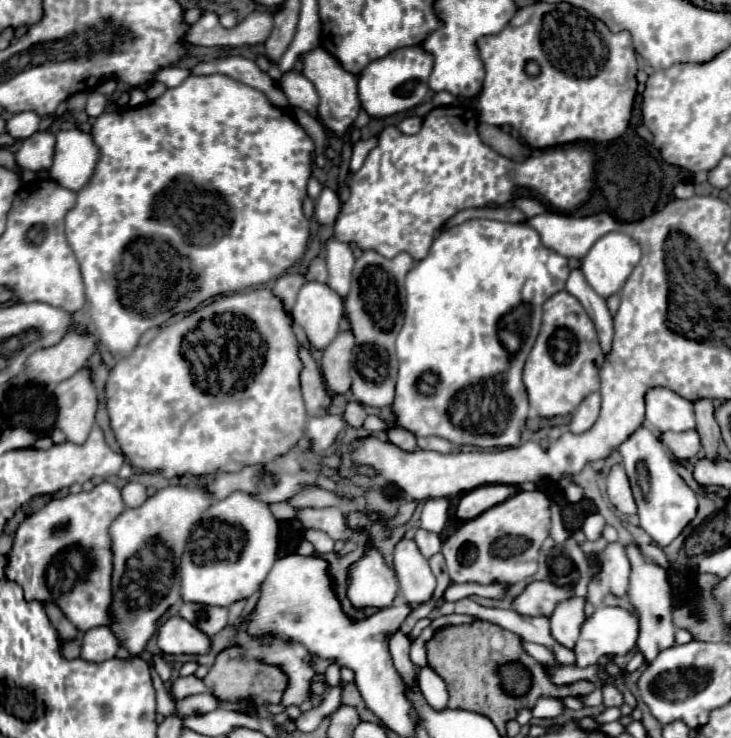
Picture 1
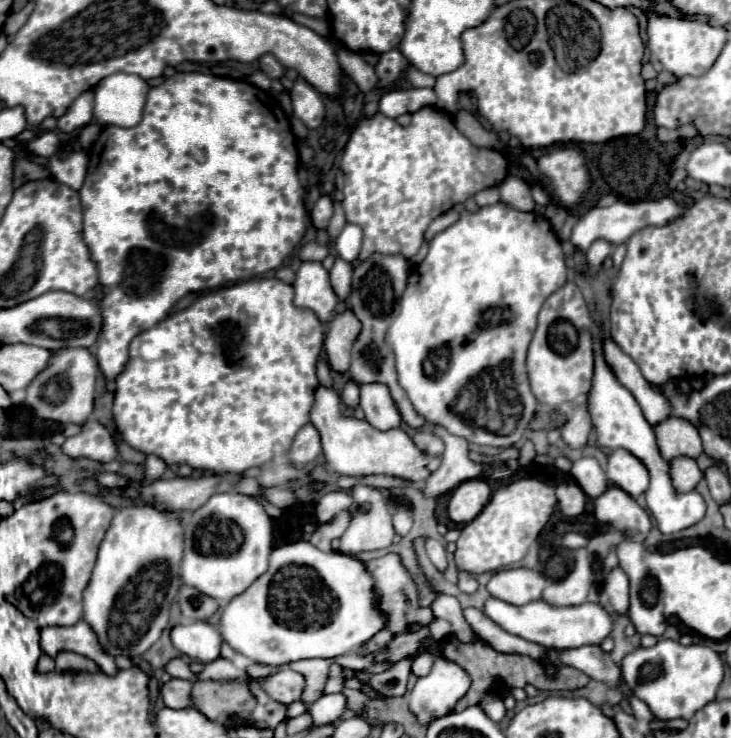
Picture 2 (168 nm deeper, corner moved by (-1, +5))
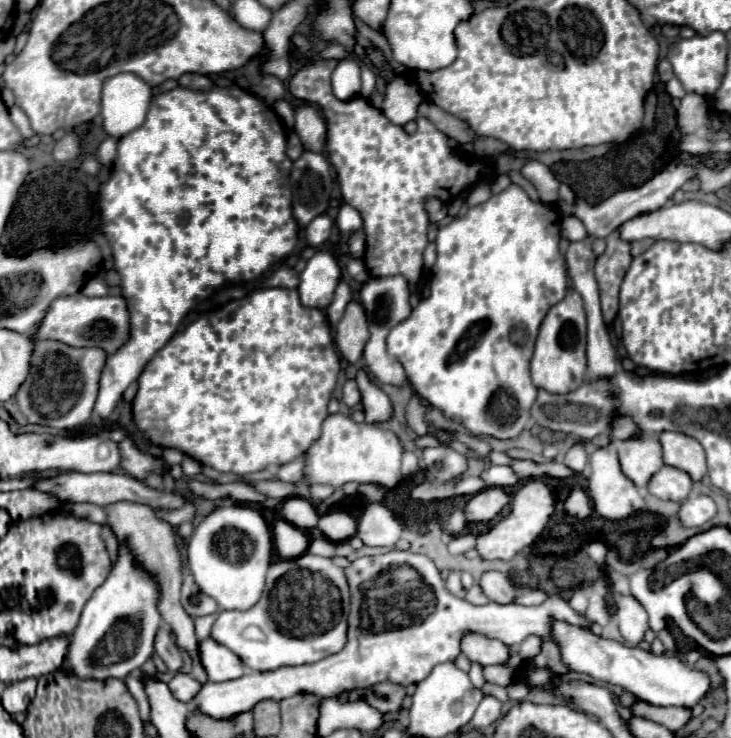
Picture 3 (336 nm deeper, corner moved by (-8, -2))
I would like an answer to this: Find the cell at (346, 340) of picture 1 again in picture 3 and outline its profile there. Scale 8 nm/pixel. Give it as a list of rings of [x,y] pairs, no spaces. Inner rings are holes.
[[[350,302],[350,308],[346,308],[342,320],[336,324],[336,348],[348,364],[356,364],[368,340],[370,332],[364,308],[358,302]]]

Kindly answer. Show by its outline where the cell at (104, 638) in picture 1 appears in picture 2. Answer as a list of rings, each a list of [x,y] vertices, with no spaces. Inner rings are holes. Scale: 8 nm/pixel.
[[[79,621],[71,627],[43,627],[39,647],[41,655],[49,657],[55,657],[59,651],[73,651],[91,657],[107,675],[115,675],[119,671],[115,661],[107,653],[103,653],[101,645],[95,639],[95,633],[85,621]]]

